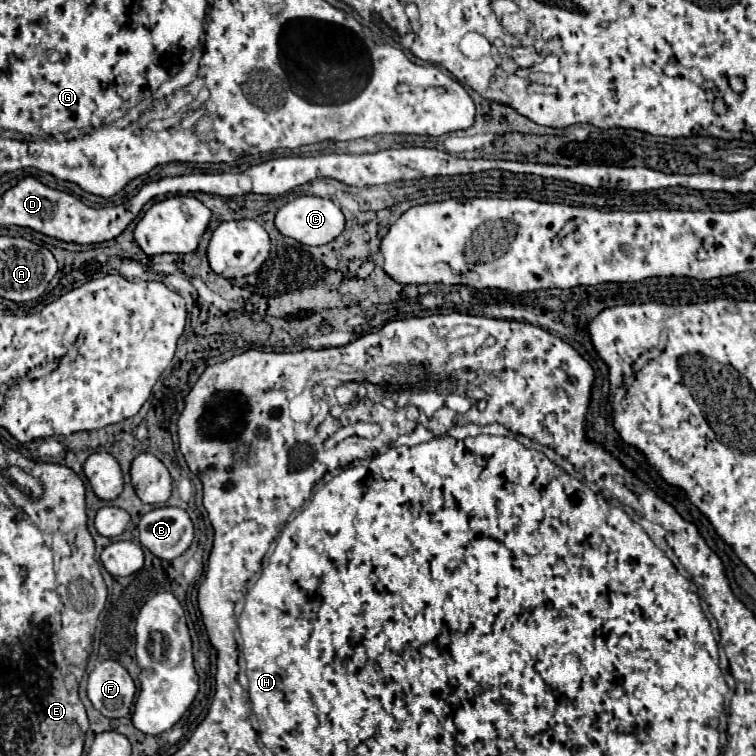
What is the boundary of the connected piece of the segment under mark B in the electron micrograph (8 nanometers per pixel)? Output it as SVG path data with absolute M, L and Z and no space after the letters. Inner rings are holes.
M160 506L146 512L138 522L138 532L142 546L162 560L180 556L194 538L188 512L174 506Z

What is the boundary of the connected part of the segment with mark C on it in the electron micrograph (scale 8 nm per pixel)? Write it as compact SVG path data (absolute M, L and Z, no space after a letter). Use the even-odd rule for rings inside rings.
M298 196L298 198L290 200L288 204L284 204L282 208L278 208L274 226L278 228L278 232L282 236L288 236L300 244L322 246L322 244L332 242L336 236L340 236L340 232L344 230L344 214L342 214L340 206L336 202L332 202L330 198Z

